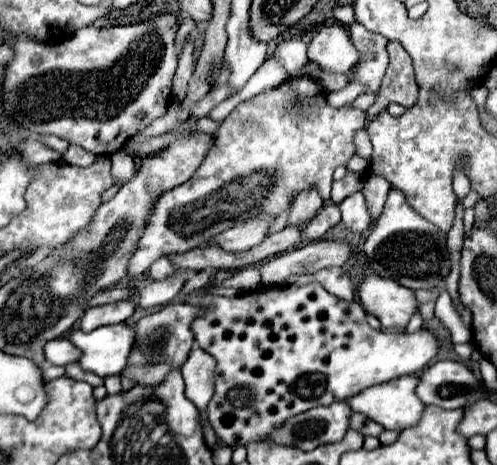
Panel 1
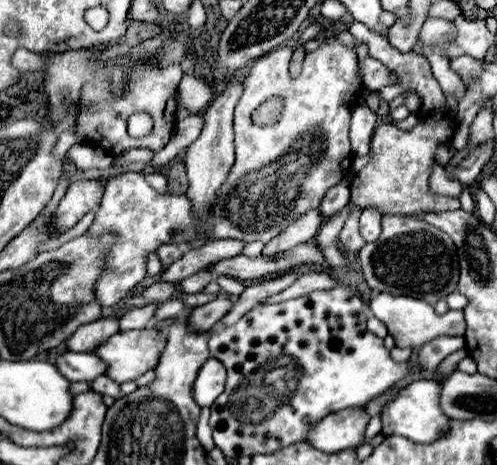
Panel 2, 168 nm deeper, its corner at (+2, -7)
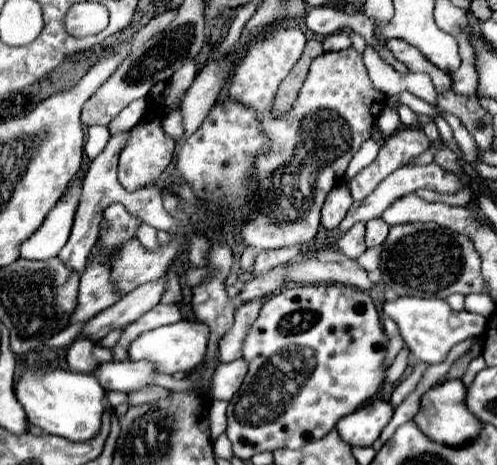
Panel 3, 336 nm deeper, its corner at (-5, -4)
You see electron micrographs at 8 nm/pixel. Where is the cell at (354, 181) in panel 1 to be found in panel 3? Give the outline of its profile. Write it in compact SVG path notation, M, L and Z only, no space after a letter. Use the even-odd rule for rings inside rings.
M345 182L337 184L329 194L327 194L327 200L323 204L323 210L321 210L321 226L325 226L327 230L333 230L339 226L339 222L345 218L347 210L351 208L353 204L353 198L351 198L351 192L347 188Z

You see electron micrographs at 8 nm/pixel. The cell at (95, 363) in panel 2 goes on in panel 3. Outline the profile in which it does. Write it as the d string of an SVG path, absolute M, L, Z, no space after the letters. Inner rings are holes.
M111 360L107 364L99 364L99 368L95 368L93 374L105 390L119 390L119 392L127 394L131 390L149 386L157 372L145 360L141 360L141 362Z

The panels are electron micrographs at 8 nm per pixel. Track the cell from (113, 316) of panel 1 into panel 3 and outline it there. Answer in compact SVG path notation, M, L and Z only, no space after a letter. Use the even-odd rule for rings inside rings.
M77 338L67 348L67 366L73 372L91 374L97 364L113 360L113 348L103 348L99 342L89 338Z

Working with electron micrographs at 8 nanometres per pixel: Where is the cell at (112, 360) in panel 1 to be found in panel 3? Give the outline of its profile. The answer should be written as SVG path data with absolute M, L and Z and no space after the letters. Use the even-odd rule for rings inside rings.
M179 320L175 324L159 326L155 330L143 332L129 344L129 358L131 360L147 360L159 368L161 374L175 374L193 370L205 356L207 348L207 326L197 324L193 320Z

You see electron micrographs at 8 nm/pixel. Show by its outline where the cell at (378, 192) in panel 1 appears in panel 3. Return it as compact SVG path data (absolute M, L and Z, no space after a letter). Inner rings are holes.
M373 218L367 222L367 234L365 234L365 242L367 242L367 248L373 248L373 246L379 246L385 242L389 234L389 226L381 220L381 218Z

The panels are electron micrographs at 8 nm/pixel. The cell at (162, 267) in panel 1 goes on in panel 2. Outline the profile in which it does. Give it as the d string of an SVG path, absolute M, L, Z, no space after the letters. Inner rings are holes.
M164 243L164 245L160 245L156 253L160 255L160 261L162 261L162 265L164 265L164 267L168 267L170 263L174 263L174 261L176 261L176 259L180 259L180 255L182 255L180 247L178 247L178 245L174 245L174 243Z

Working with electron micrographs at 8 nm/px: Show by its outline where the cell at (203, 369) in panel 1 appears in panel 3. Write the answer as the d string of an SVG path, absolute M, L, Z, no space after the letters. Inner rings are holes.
M233 360L233 362L219 362L213 378L211 378L211 398L213 400L229 400L241 386L243 378L247 374L247 362L245 360Z

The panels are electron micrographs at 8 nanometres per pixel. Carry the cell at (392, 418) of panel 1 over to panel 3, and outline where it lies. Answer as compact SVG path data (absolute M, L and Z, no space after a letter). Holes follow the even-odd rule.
M459 378L445 380L443 384L433 386L421 396L419 412L415 414L413 422L417 428L431 440L447 446L459 446L469 440L473 440L481 430L481 420L475 420L475 416L465 408L465 386Z

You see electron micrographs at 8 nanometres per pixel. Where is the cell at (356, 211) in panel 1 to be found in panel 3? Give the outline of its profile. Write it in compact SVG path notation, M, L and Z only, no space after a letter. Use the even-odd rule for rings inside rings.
M357 222L349 232L345 232L339 240L337 240L339 250L347 256L347 258L357 258L361 256L367 246L365 246L365 224Z

